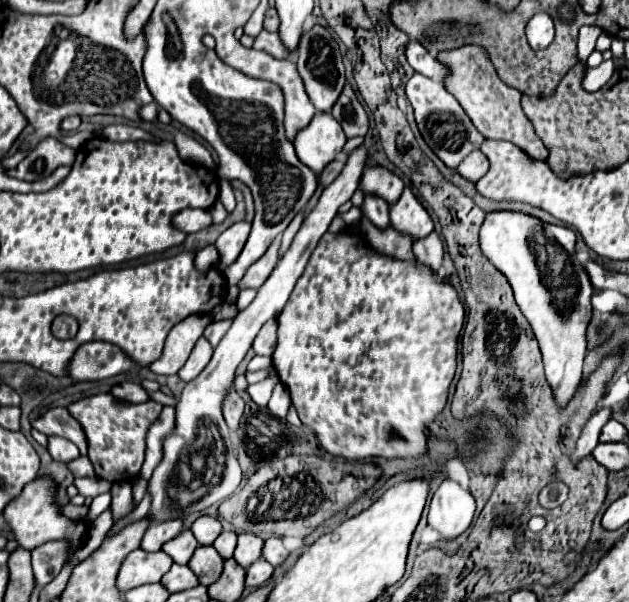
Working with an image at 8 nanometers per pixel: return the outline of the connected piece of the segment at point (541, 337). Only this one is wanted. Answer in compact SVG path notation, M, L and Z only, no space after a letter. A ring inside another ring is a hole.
M487 213L481 227L481 251L507 277L515 303L519 305L539 341L545 377L553 389L555 403L557 407L567 407L581 383L583 359L587 353L585 329L591 319L593 293L583 265L575 259L575 233L567 227L541 223L539 219L523 213ZM539 229L543 229L545 239L551 239L565 251L565 267L561 273L551 273L551 269L539 261L539 251L531 241Z

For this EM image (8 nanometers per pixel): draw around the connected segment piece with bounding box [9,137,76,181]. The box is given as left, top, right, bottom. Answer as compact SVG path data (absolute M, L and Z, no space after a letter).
M45 137L15 169L9 171L9 175L21 181L37 181L53 173L59 165L73 165L75 158L74 149L65 147L55 137Z

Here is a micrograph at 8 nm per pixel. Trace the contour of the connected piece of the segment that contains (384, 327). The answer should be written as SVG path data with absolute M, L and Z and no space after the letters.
M325 233L325 237L321 237L317 249L309 259L305 273L299 277L287 305L277 317L279 339L273 353L273 365L281 377L281 383L291 393L299 419L303 421L303 425L311 427L317 433L319 443L329 453L343 455L347 459L367 459L375 455L379 457L419 455L427 451L427 437L425 437L427 423L431 423L447 403L449 385L453 381L457 367L457 337L461 333L463 319L465 319L465 309L457 297L457 291L449 283L435 283L433 271L425 269L425 265L417 263L417 269L413 269L413 265L401 265L401 261L389 261L389 257L377 257L377 253L373 253L373 249L369 249L369 245L359 235Z

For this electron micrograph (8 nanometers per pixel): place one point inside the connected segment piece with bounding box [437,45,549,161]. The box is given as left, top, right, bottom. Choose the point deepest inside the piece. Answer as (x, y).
(495, 108)

